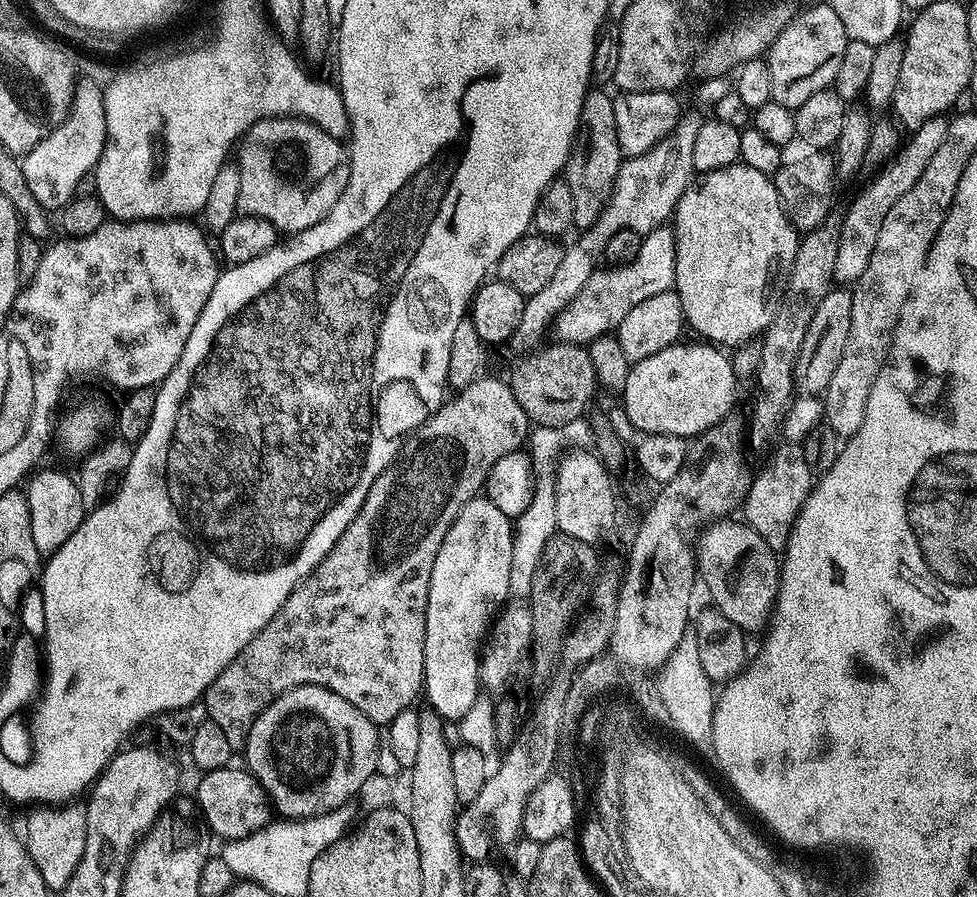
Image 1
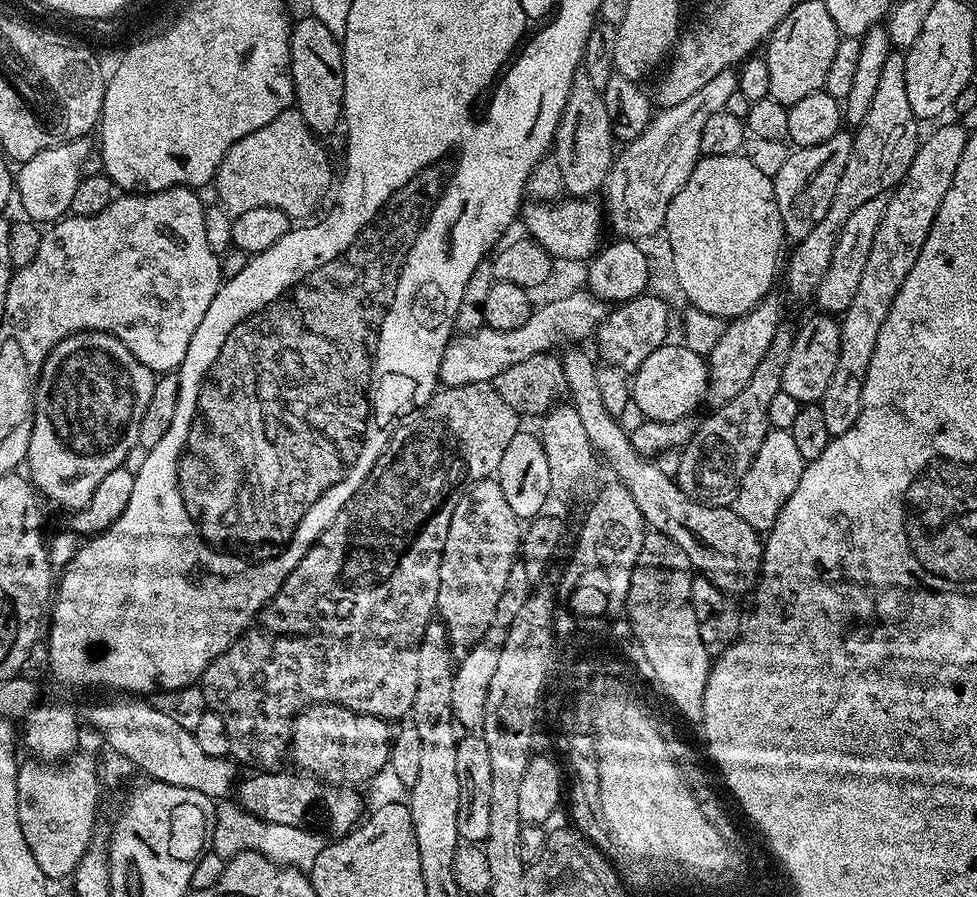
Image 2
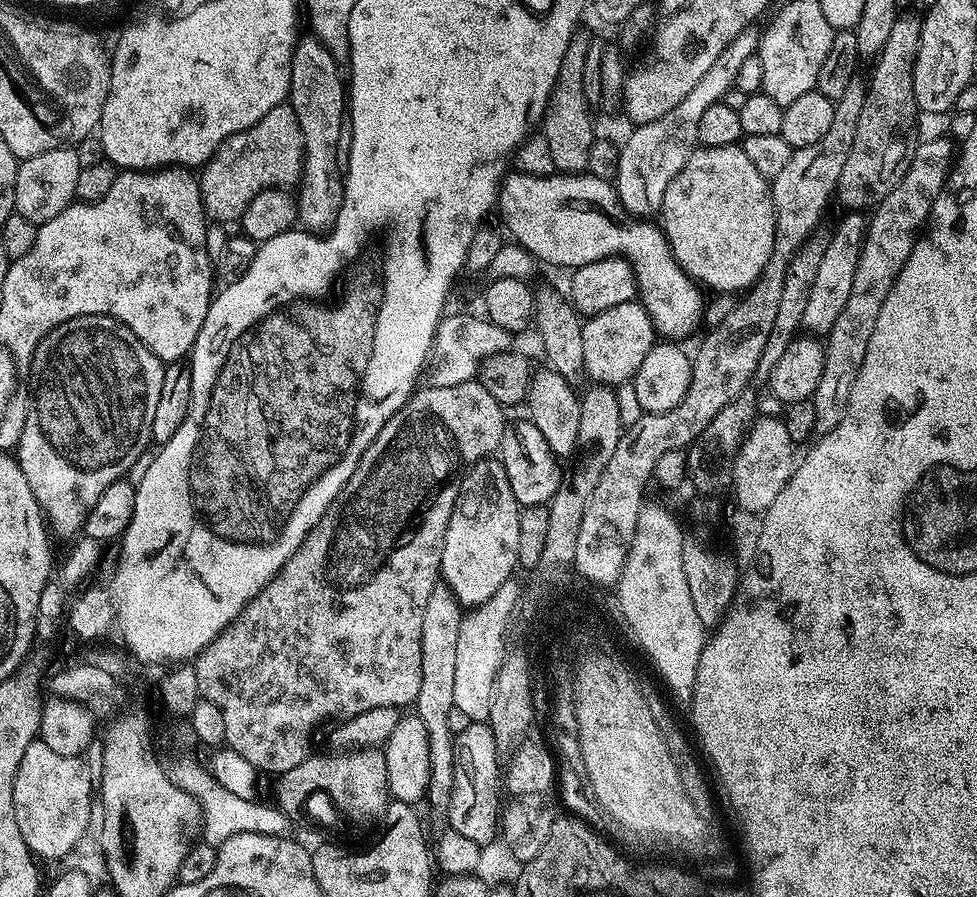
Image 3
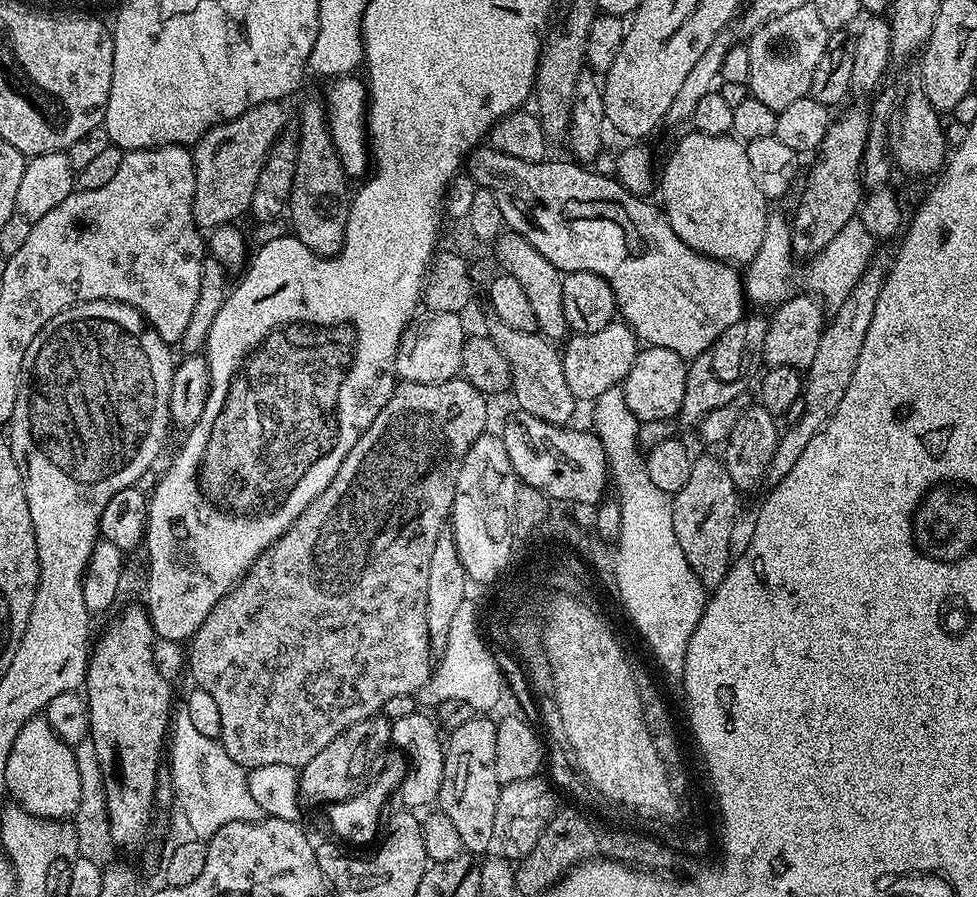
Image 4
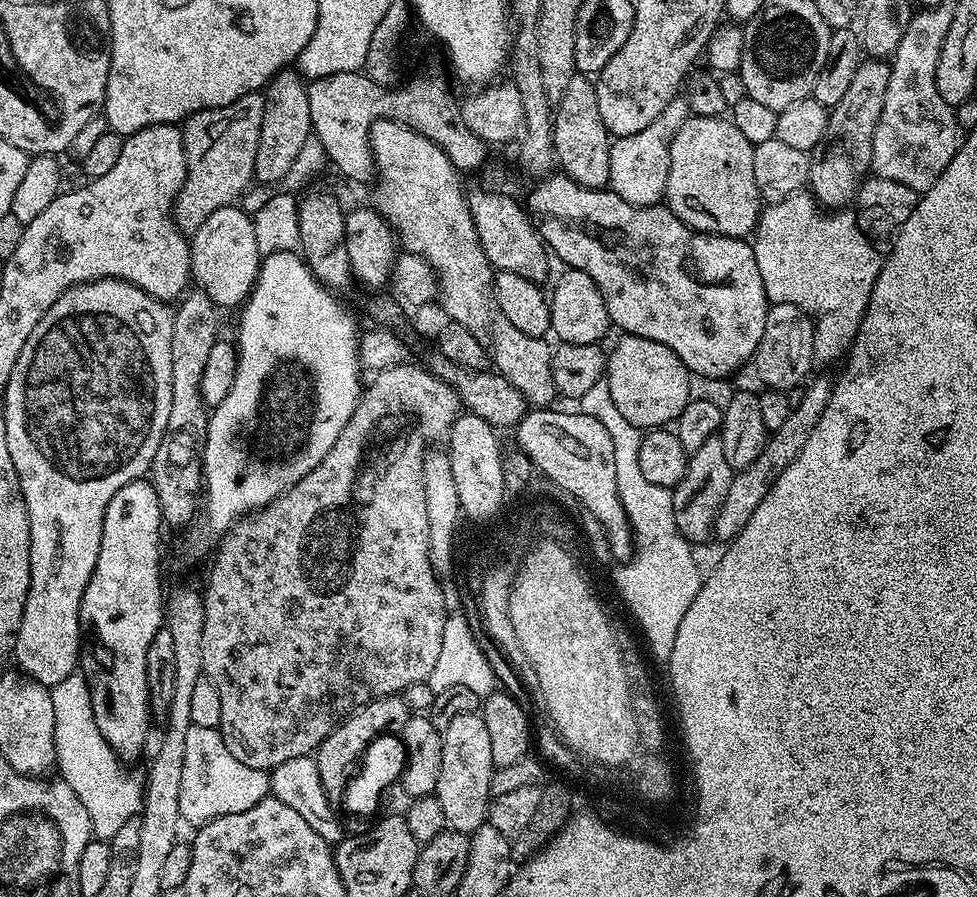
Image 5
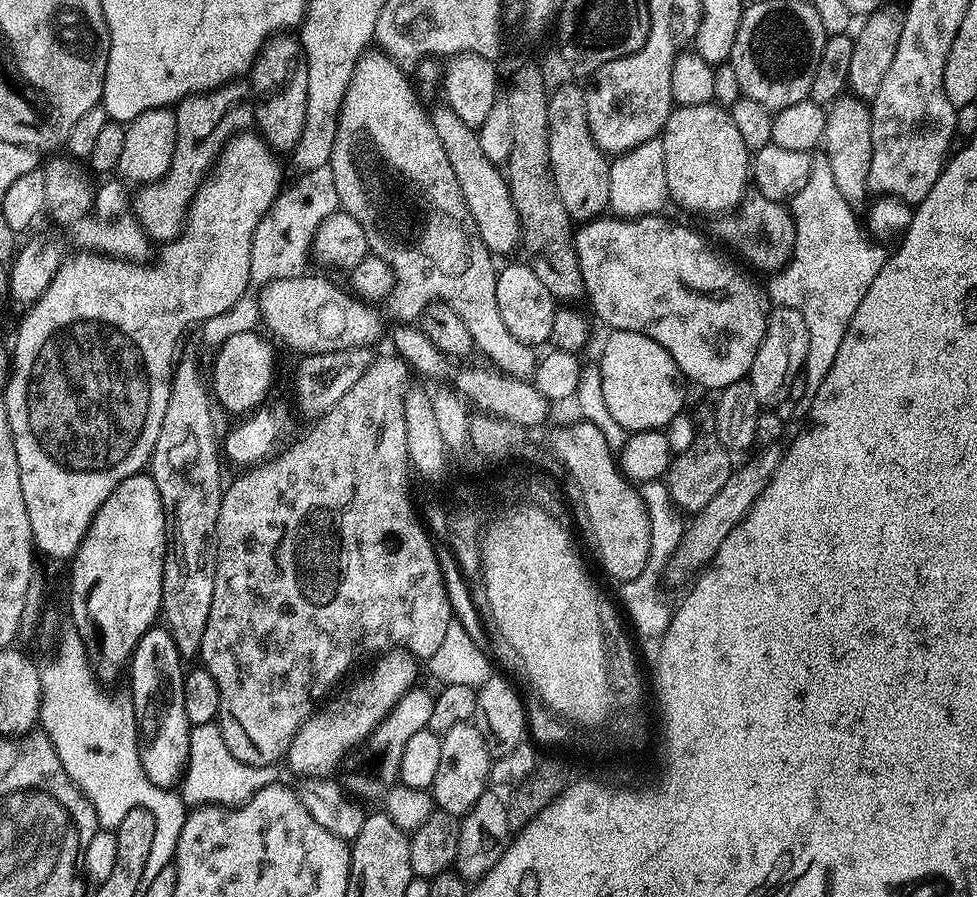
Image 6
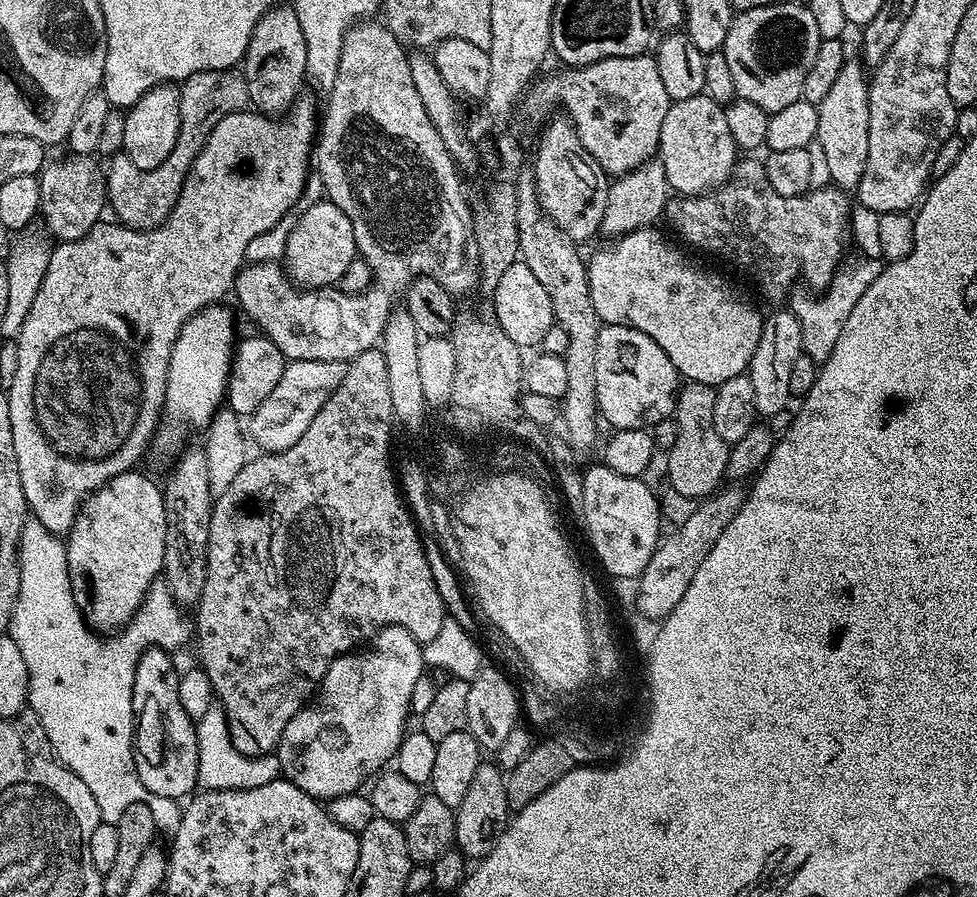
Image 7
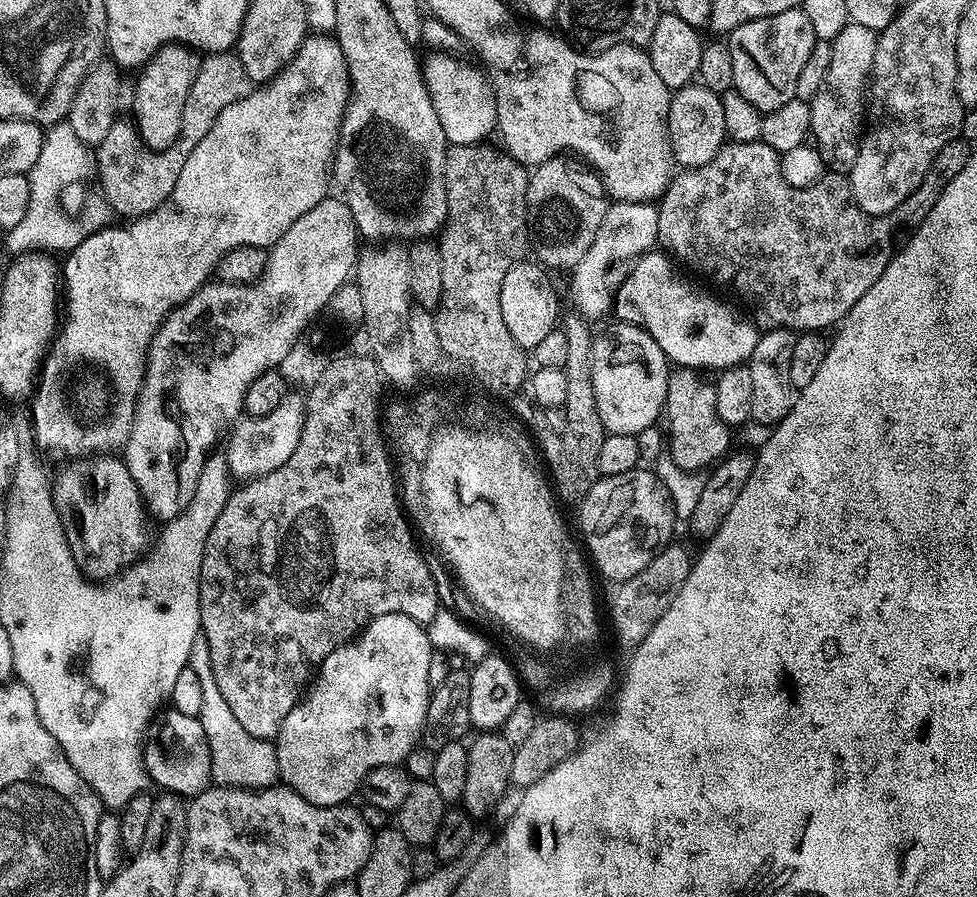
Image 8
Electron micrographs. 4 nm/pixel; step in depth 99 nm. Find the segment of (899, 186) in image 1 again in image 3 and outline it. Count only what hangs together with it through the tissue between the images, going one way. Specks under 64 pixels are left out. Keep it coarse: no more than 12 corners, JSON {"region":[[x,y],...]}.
{"region":[[852,210],[831,233],[806,301],[803,331],[834,326],[854,270],[866,216]]}

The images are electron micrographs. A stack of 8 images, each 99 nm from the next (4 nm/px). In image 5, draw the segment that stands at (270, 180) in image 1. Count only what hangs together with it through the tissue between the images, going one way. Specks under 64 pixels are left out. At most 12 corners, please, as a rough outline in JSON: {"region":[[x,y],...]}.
{"region":[[260,92],[183,121],[185,236],[256,174]]}

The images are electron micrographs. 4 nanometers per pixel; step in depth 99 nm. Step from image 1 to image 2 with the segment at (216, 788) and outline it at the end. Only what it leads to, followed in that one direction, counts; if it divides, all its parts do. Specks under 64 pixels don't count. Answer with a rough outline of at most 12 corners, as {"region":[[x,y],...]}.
{"region":[[260,770],[238,784],[240,807],[266,822],[303,825],[315,800],[340,816],[340,837],[364,800],[310,774]]}

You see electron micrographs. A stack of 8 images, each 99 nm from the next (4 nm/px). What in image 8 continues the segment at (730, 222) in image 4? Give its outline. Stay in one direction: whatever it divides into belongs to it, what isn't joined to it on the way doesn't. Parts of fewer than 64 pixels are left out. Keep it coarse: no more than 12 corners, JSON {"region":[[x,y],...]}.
{"region":[[672,92],[668,141],[681,169],[706,166],[728,131],[721,93]]}

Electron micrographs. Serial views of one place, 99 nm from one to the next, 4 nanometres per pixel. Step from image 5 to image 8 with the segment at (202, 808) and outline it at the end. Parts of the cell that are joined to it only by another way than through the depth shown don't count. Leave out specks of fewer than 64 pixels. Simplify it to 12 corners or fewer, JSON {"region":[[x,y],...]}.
{"region":[[202,634],[188,667],[202,686],[199,719],[211,783],[273,787],[276,745],[246,734],[218,694]]}

